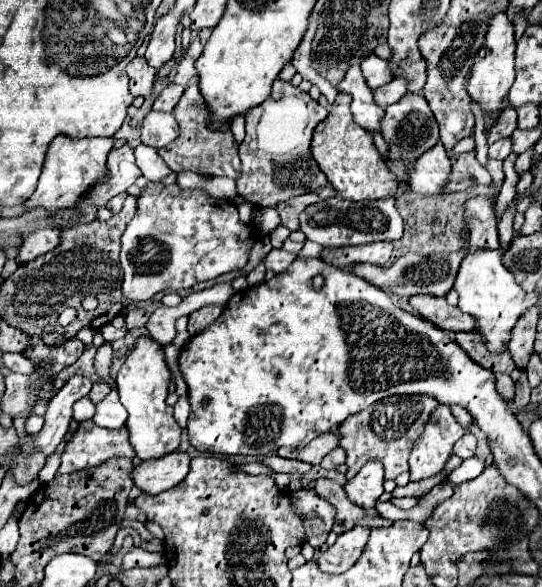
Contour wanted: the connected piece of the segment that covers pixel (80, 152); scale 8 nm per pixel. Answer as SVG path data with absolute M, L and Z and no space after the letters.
M61 135L55 137L55 141L47 151L47 159L45 159L37 189L23 203L25 211L33 211L35 207L41 207L45 209L53 229L59 229L59 231L65 229L65 223L57 217L57 213L65 209L77 209L79 199L87 191L91 191L97 183L103 183L109 179L109 171L105 163L111 149L113 149L113 139L105 139L105 137L85 137L85 139L67 139Z

